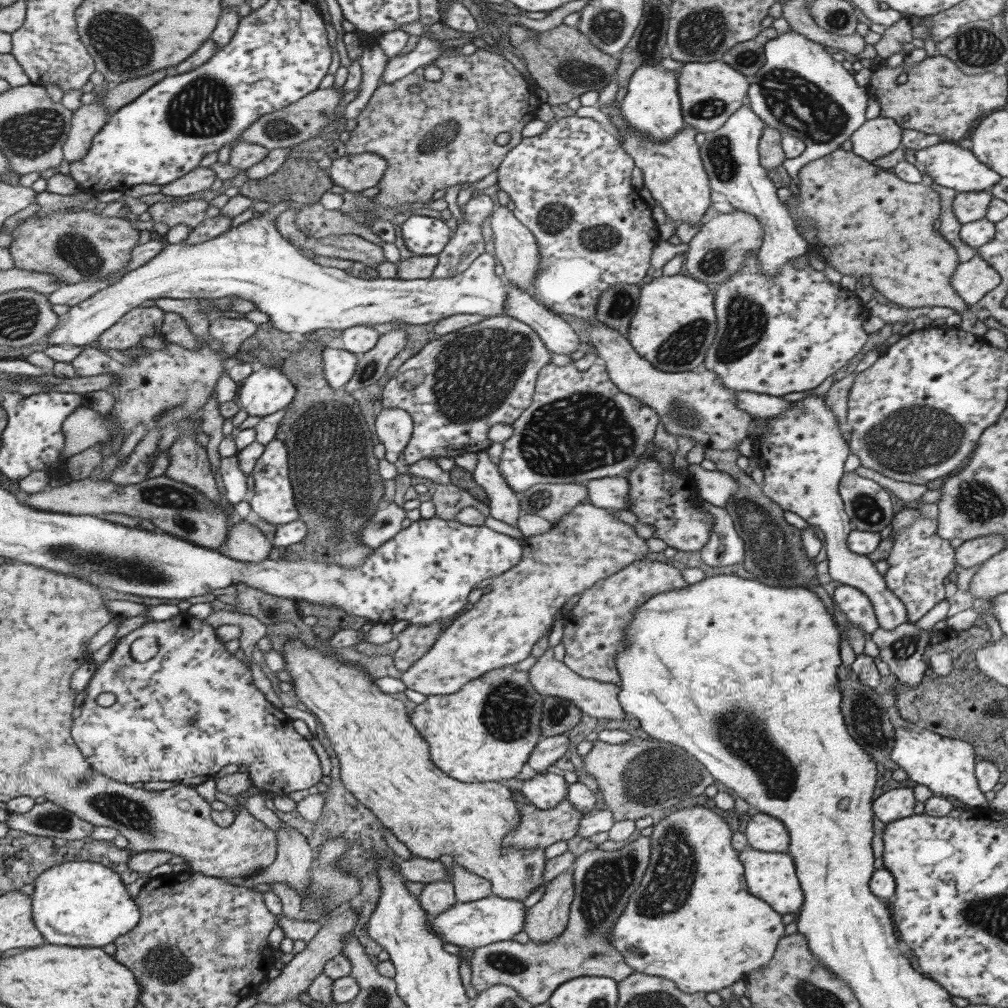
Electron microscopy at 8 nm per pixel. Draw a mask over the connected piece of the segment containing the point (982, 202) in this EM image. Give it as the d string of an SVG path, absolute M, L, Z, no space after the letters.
M989 191L956 193L952 200L953 214L961 224L981 220L992 197Z

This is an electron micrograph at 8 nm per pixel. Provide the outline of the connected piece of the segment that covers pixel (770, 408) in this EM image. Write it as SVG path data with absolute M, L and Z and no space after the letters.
M744 390L733 391L736 407L744 410L752 417L769 417L782 414L790 408L790 402L782 397L769 396L757 392L745 392Z

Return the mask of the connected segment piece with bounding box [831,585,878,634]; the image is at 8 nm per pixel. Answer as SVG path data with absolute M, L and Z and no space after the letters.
M837 585L831 599L853 626L869 634L878 628L869 599L856 588Z

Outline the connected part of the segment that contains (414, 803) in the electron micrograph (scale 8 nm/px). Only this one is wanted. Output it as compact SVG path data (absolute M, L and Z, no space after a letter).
M289 641L284 646L284 653L281 655L284 658L284 670L289 674L293 681L293 690L296 694L299 702L307 708L307 712L311 712L313 716L322 724L322 728L325 732L325 736L331 741L331 748L334 750L339 763L339 778L342 785L369 811L370 816L376 819L379 824L388 828L399 842L402 842L412 856L427 859L438 860L440 856L451 856L452 862L463 866L465 870L477 874L490 882L490 889L493 895L499 898L521 900L523 901L535 888L544 883L544 864L545 856L543 855L544 848L535 847L523 849L511 854L503 854L501 852L501 841L504 836L508 834L510 830L513 830L520 821L520 810L517 809L517 803L511 797L510 790L498 782L476 782L467 783L459 782L453 778L449 778L444 772L441 772L429 758L428 744L418 735L418 732L414 730L413 725L410 723L409 716L405 713L404 704L393 699L387 693L379 691L376 685L373 685L375 678L371 678L358 664L353 663L351 665L343 665L336 659L331 657L325 657L322 653L314 648L305 647L300 641Z

